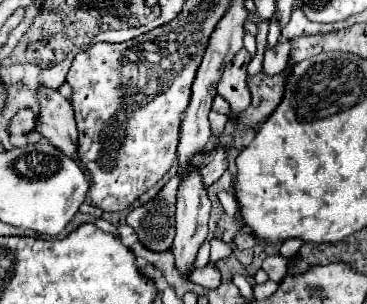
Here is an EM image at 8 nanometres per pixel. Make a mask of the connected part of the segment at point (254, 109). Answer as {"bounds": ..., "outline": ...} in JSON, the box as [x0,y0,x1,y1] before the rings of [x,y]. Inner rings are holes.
{"bounds":[236,72,286,128],"outline":[[[260,72],[254,78],[248,78],[248,86],[252,92],[252,104],[248,106],[246,112],[236,116],[236,124],[250,128],[250,126],[256,126],[262,118],[270,116],[282,100],[284,82],[286,78],[282,72],[276,76],[266,76]]]}

